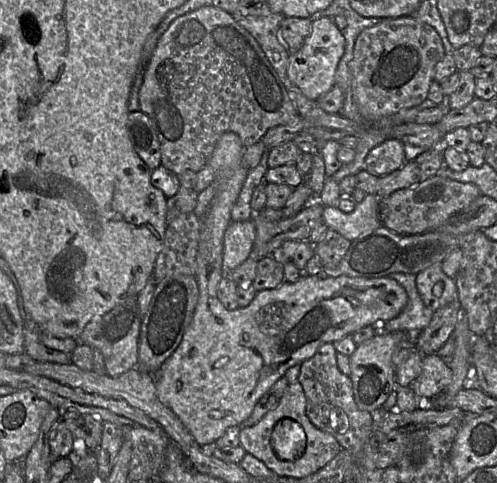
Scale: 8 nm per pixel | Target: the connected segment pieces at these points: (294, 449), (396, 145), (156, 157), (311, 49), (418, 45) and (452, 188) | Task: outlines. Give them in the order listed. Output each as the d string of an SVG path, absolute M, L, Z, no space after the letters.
M285 418L274 426L270 442L279 459L293 461L302 455L306 435L299 423Z
M388 139L369 151L365 170L380 178L400 169L406 162L404 143L399 139Z
M130 111L127 129L134 150L151 169L161 165L160 144L149 117L141 112Z
M333 17L313 18L311 33L302 47L289 55L287 75L304 96L318 102L335 85L336 70L344 51L345 38Z
M412 16L386 18L364 29L356 39L349 63L355 102L364 122L378 122L425 101L435 67L445 54L435 28Z
M440 172L412 187L382 197L379 214L382 225L397 234L423 234L437 230L453 213L459 212L479 196L481 192L475 184L452 180Z

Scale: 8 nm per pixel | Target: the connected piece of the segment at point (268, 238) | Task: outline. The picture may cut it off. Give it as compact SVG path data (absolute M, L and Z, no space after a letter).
M318 200L311 201L295 216L277 221L264 220L258 213L252 215L256 229L250 256L261 259L271 256L283 242L308 241L317 220L323 219L324 205Z

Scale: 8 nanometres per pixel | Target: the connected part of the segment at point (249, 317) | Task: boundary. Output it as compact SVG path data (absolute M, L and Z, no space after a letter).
M225 132L218 139L206 165L214 170L216 191L206 213L200 218L200 239L197 252L196 280L198 300L190 325L176 350L166 359L154 376L160 402L181 420L200 446L214 446L227 428L240 426L252 413L258 400L286 371L315 355L326 343L333 343L353 334L366 325L381 325L396 317L406 306L405 289L394 279L325 275L301 276L294 283L283 282L274 289L256 292L246 307L227 310L217 298L217 286L223 277L223 236L231 222L231 210L249 170L242 165L244 149L240 137Z

